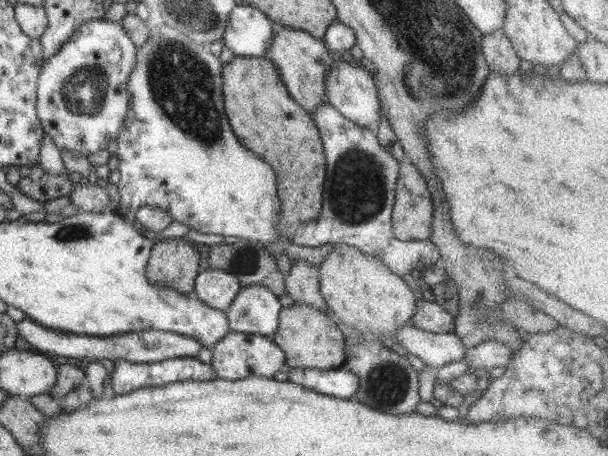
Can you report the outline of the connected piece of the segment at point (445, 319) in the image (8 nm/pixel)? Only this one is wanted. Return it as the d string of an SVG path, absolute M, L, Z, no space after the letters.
M418 300L409 325L432 333L444 333L454 329L454 321L454 317L436 302Z

